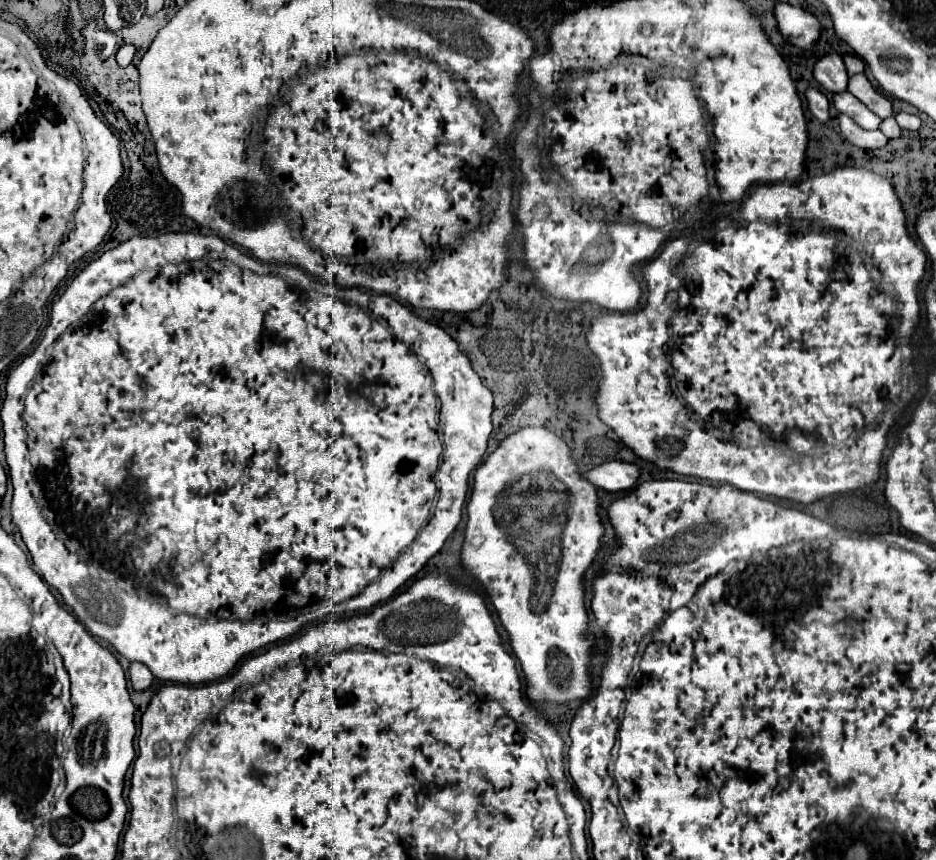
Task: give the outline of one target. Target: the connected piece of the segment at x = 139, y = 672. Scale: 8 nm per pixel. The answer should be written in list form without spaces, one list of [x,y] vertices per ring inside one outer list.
[[[131,663],[129,677],[131,677],[131,687],[135,691],[145,691],[151,685],[151,681],[153,681],[151,671],[143,663]]]

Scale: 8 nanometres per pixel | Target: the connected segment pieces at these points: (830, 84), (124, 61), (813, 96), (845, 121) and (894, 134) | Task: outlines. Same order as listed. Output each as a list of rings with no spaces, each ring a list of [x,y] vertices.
[[[835,51],[823,55],[817,61],[813,75],[831,93],[843,93],[843,91],[847,91],[849,75],[847,75],[847,69],[845,69],[845,63],[843,63],[841,55],[835,53]]]
[[[123,45],[119,51],[117,51],[117,63],[121,67],[129,67],[133,63],[133,57],[135,57],[135,47],[133,45]]]
[[[807,89],[805,97],[807,97],[807,105],[809,105],[811,115],[815,119],[819,119],[821,123],[827,123],[829,121],[829,101],[827,101],[827,97],[819,89]]]
[[[839,115],[839,123],[841,123],[843,137],[849,143],[853,143],[855,147],[861,147],[861,149],[881,149],[889,141],[879,129],[877,131],[865,131],[855,121],[851,121],[851,117],[847,117],[847,115]]]
[[[889,117],[889,119],[883,119],[883,123],[881,123],[881,127],[879,127],[889,139],[897,139],[897,137],[901,137],[901,127],[897,125],[897,121],[895,121],[895,117]]]

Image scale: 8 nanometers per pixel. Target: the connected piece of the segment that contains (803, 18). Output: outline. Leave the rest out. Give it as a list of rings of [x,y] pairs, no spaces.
[[[777,3],[775,17],[777,27],[787,43],[805,51],[815,49],[817,39],[821,35],[821,23],[813,13],[801,7],[793,7],[789,3]]]

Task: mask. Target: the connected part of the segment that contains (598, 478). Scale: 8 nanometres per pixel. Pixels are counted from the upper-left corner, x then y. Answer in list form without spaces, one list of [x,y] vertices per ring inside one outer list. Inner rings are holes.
[[[607,461],[585,473],[585,477],[595,487],[605,491],[629,491],[637,483],[639,475],[641,475],[641,467],[625,461]]]

